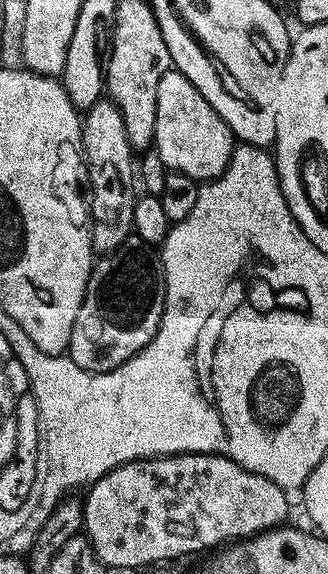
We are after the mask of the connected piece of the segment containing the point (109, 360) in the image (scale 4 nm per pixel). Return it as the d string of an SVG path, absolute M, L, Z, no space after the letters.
M128 247L118 257L119 265L112 272L111 264L107 261L110 259L107 258L100 259L91 269L85 302L81 306L81 314L77 314L77 323L73 326L69 353L71 360L77 362L81 370L117 370L141 354L141 350L145 350L145 346L157 338L165 314L167 280L163 277L160 257L150 256L146 247L138 247Z

